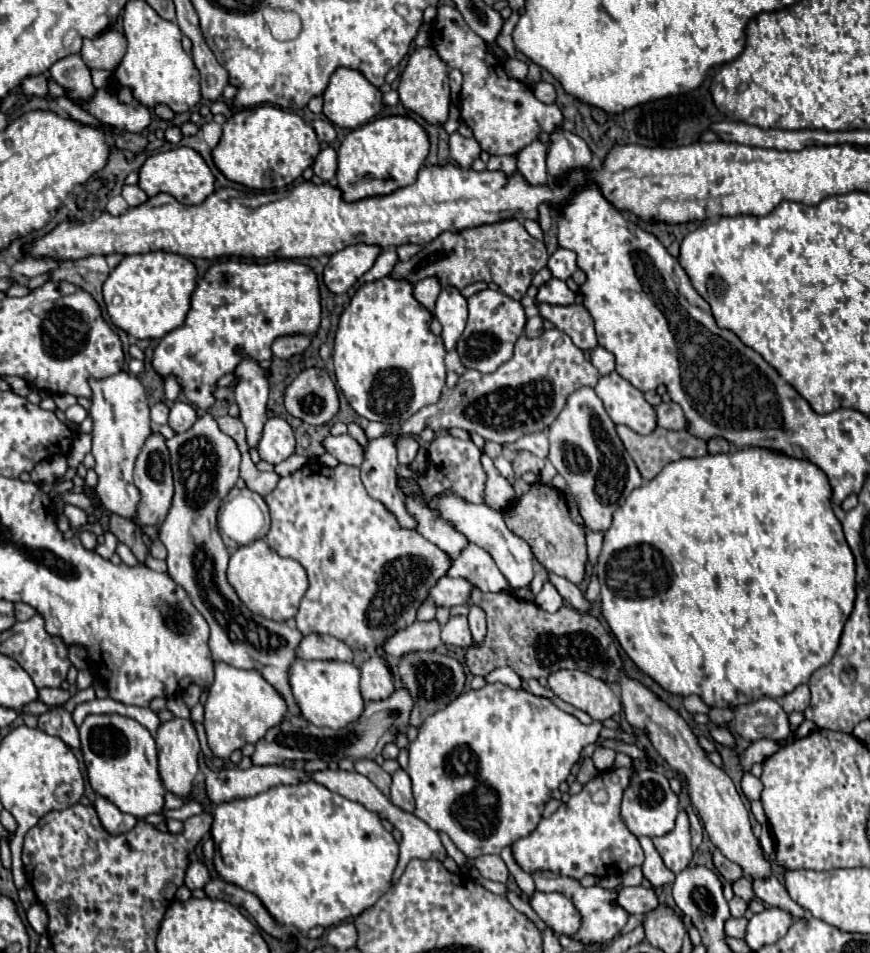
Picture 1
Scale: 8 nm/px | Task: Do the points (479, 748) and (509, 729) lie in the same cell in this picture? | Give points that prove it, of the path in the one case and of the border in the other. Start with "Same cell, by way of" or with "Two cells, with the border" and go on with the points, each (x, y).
Same cell, by way of (489, 732)

